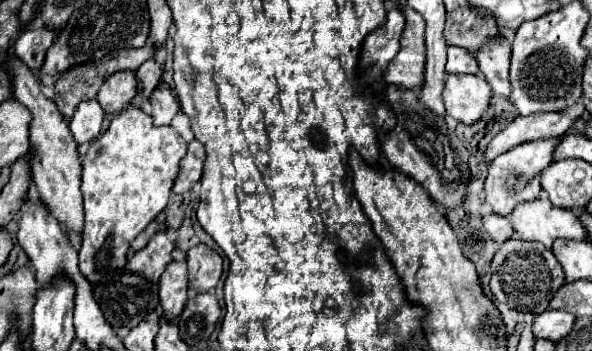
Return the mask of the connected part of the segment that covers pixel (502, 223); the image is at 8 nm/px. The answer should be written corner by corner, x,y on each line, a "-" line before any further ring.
496,214
482,216
482,224
484,224
484,230
488,232
488,236
496,242
496,246
500,246
502,242
506,242
508,238
514,236
514,230
512,230
508,218
504,218
504,216
496,216

